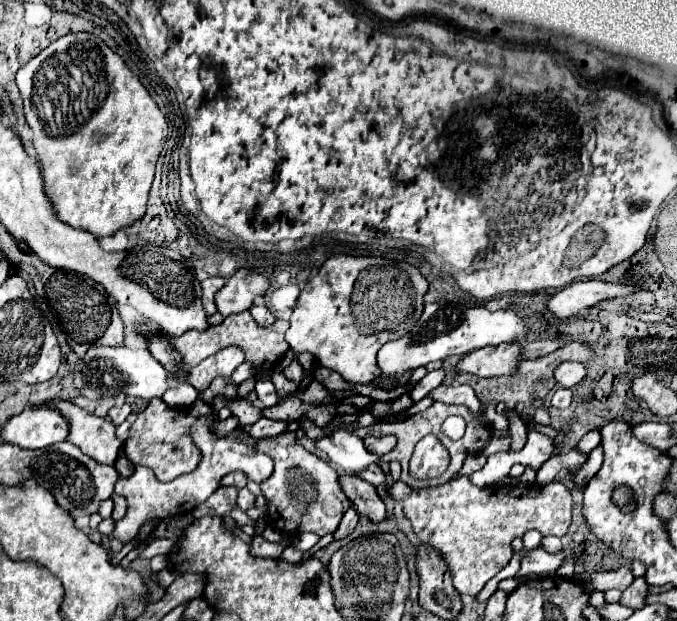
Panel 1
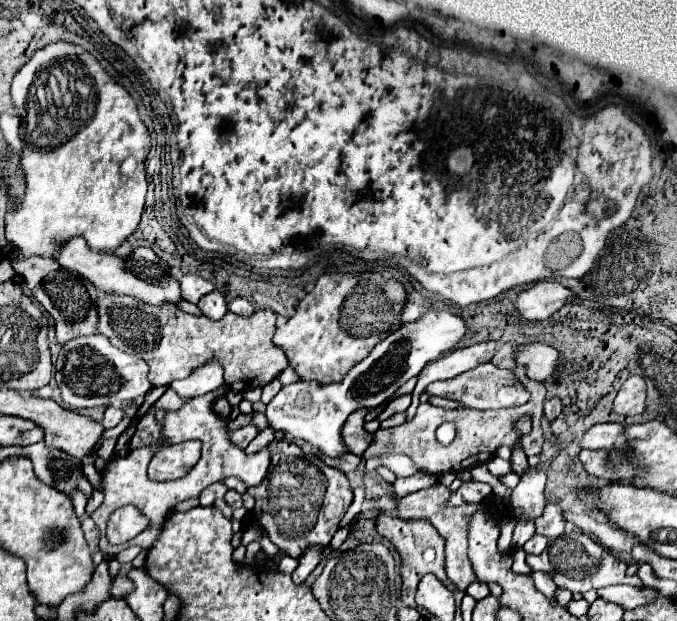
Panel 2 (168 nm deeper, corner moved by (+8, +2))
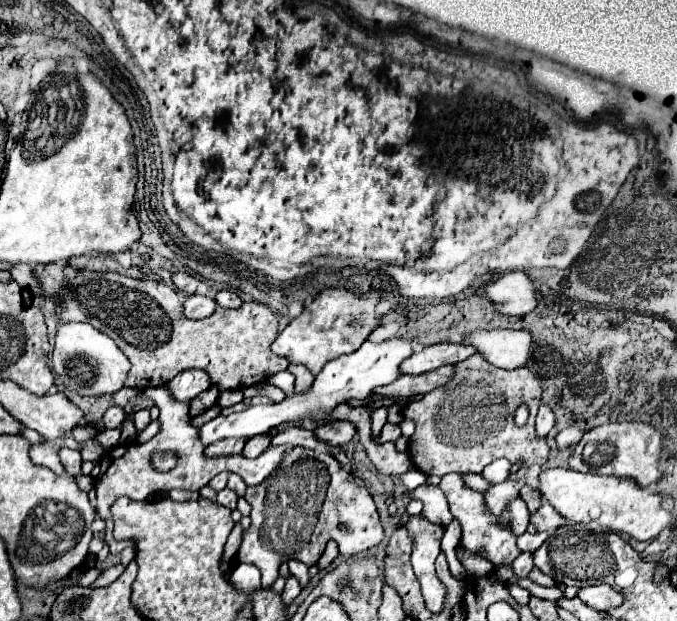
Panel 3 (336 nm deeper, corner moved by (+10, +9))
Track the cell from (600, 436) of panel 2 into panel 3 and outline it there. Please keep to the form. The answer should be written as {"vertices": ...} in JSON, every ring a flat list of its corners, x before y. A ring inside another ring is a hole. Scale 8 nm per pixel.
{"vertices":[[570,426,570,428,560,430,554,440,556,440,556,446,558,446,560,450,564,450,564,448,568,448,568,446,572,446,572,444,578,444,578,440,582,438,582,434,584,434,582,430]]}

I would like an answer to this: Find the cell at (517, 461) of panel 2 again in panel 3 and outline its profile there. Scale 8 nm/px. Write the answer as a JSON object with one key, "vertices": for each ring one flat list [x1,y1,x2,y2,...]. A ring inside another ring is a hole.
{"vertices":[[525,485,520,490,520,497,526,503,531,514,535,513,541,507,540,493,531,486]]}

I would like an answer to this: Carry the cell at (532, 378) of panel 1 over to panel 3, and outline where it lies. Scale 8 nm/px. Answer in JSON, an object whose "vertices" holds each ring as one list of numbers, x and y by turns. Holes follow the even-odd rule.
{"vertices":[[440,366,438,370,430,370,422,376,398,376,390,386,384,386,382,390,374,390,374,394,386,396,386,398,424,396,430,390,444,386,452,374,454,374,452,366]]}

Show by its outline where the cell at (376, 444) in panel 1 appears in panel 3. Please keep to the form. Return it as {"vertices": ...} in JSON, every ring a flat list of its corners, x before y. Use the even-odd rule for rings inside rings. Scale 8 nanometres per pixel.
{"vertices":[[330,422,314,430,314,436,330,446,344,446,352,440,354,434,356,434,356,428,350,426,350,422]]}

